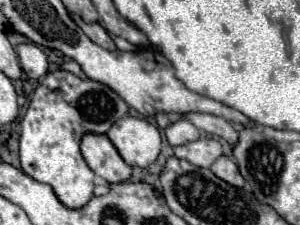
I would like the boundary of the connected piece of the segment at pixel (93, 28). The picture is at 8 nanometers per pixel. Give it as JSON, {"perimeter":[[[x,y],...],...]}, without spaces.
{"perimeter":[[[72,17],[78,25],[80,25],[80,29],[96,43],[96,45],[100,45],[100,47],[104,47],[104,49],[108,49],[108,51],[116,51],[116,45],[114,45],[114,41],[112,41],[112,37],[106,33],[106,29],[102,27],[102,25],[98,25],[98,23],[84,23],[84,21],[80,21],[80,17]]]}

